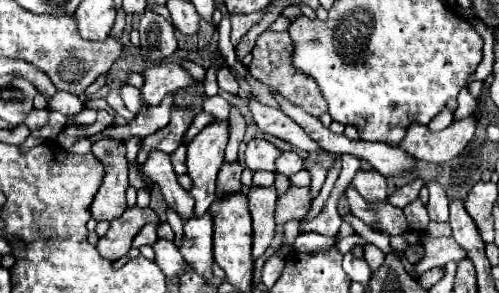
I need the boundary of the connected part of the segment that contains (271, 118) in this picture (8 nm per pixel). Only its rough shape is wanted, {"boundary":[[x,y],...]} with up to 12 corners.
{"boundary":[[249,100],[261,132],[299,150],[321,150],[299,124],[279,108]]}

